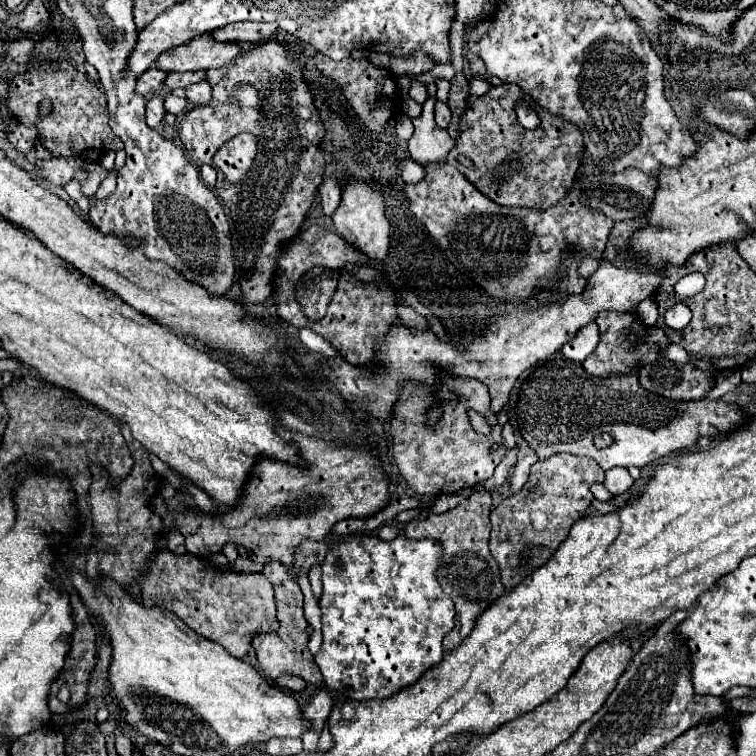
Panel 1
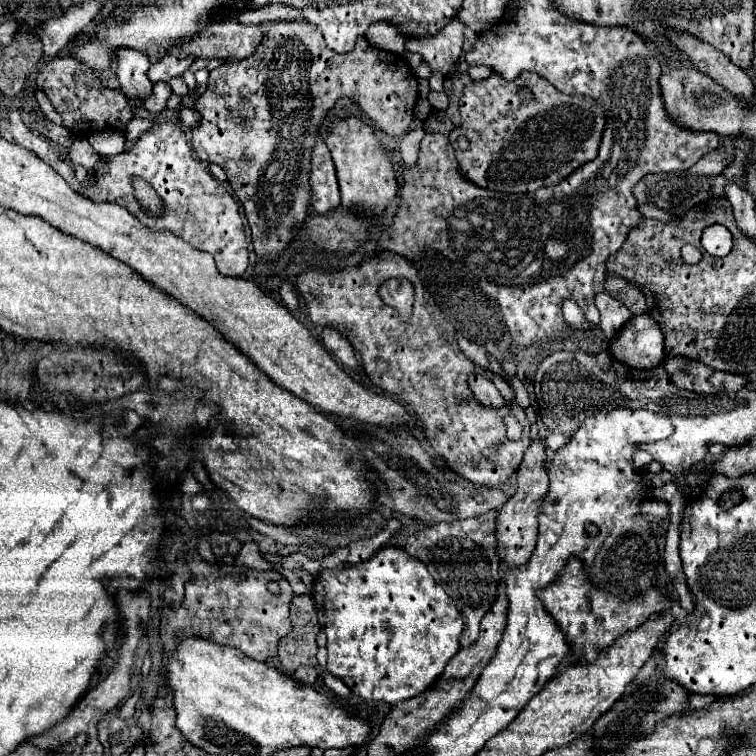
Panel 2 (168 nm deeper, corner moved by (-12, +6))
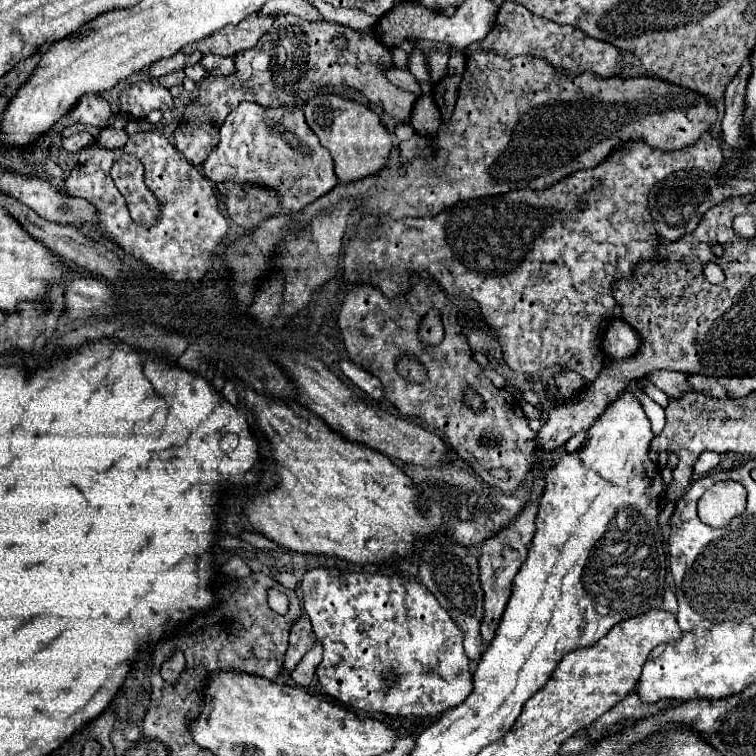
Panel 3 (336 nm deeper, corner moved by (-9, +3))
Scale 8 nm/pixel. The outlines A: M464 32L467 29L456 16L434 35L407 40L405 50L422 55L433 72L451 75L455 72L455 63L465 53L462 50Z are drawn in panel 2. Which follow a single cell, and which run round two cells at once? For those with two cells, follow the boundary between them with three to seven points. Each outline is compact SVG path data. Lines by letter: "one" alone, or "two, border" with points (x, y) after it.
A: one

